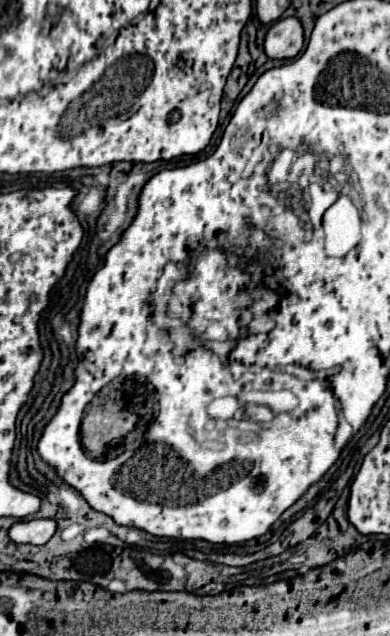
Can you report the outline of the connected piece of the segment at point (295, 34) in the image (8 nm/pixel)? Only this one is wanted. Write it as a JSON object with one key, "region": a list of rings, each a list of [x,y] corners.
{"region":[[[298,17],[276,21],[266,35],[264,51],[270,59],[294,59],[304,47],[304,27]]]}

